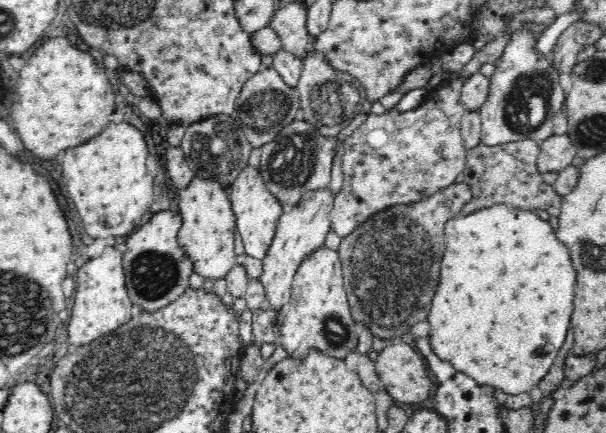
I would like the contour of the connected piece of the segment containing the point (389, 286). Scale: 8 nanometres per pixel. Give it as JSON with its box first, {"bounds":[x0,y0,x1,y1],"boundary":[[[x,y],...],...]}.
{"bounds":[338,183,472,340],"boundary":[[[453,183],[416,203],[393,205],[365,219],[353,232],[341,237],[338,253],[343,263],[343,278],[346,295],[356,324],[367,328],[373,338],[391,340],[413,330],[415,324],[427,320],[431,300],[439,286],[441,258],[445,250],[443,230],[448,220],[461,214],[461,209],[472,197],[465,183]]]}

